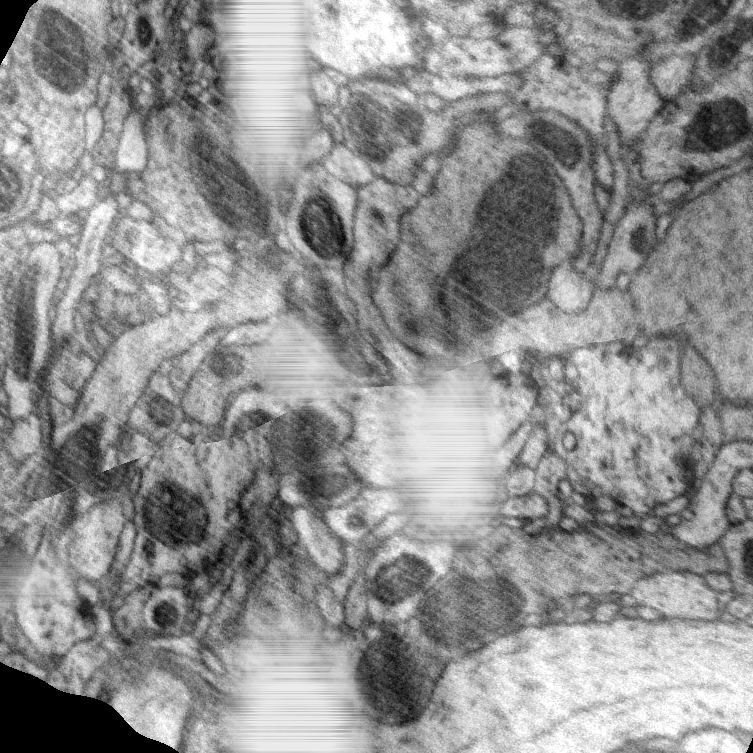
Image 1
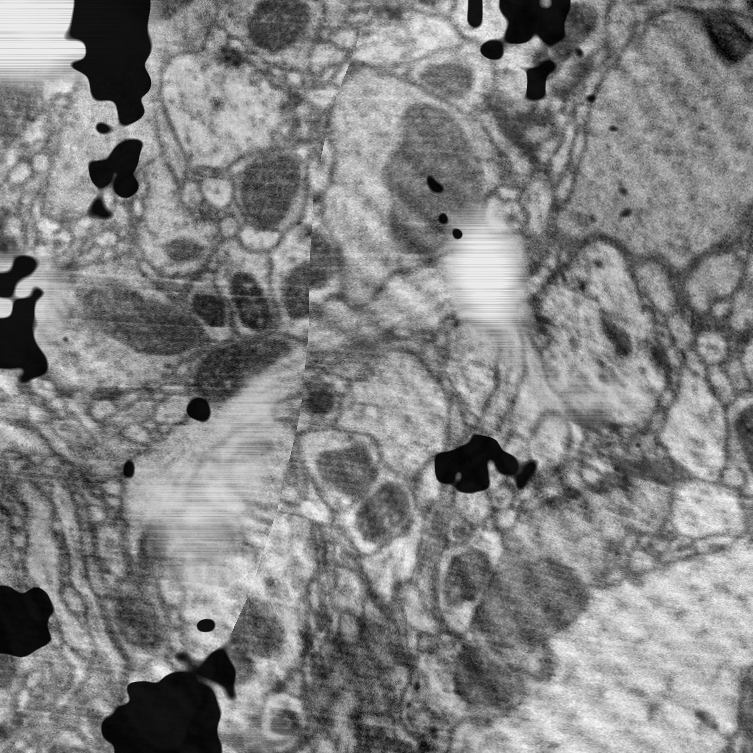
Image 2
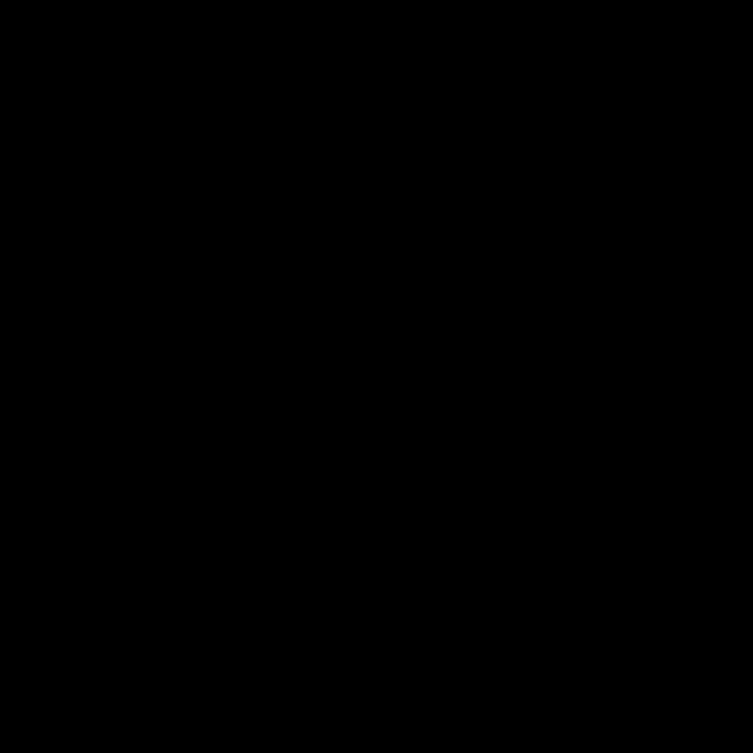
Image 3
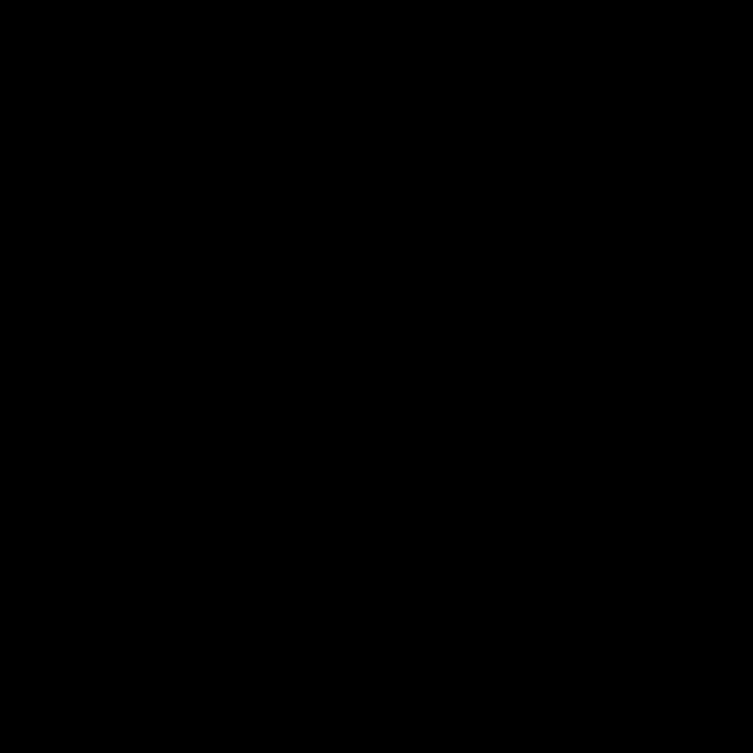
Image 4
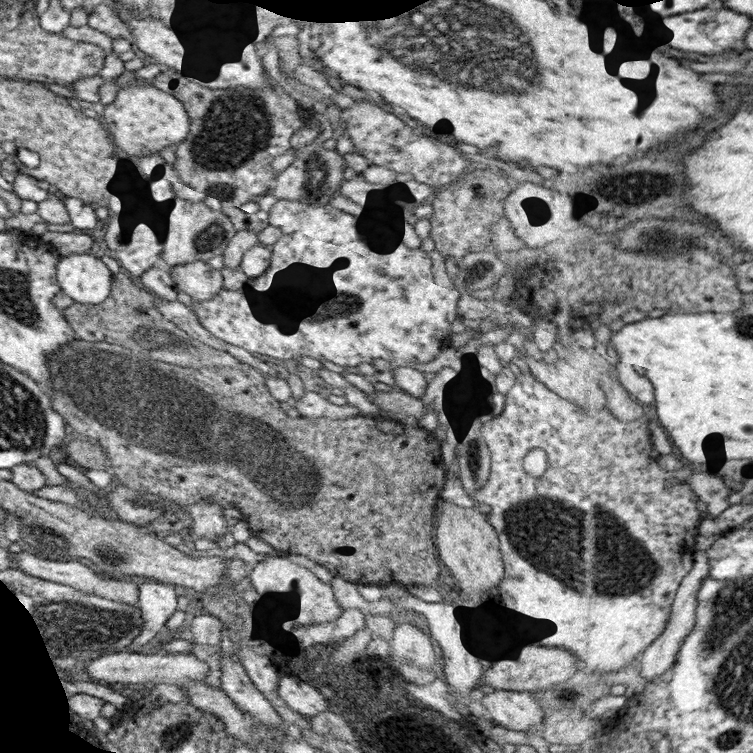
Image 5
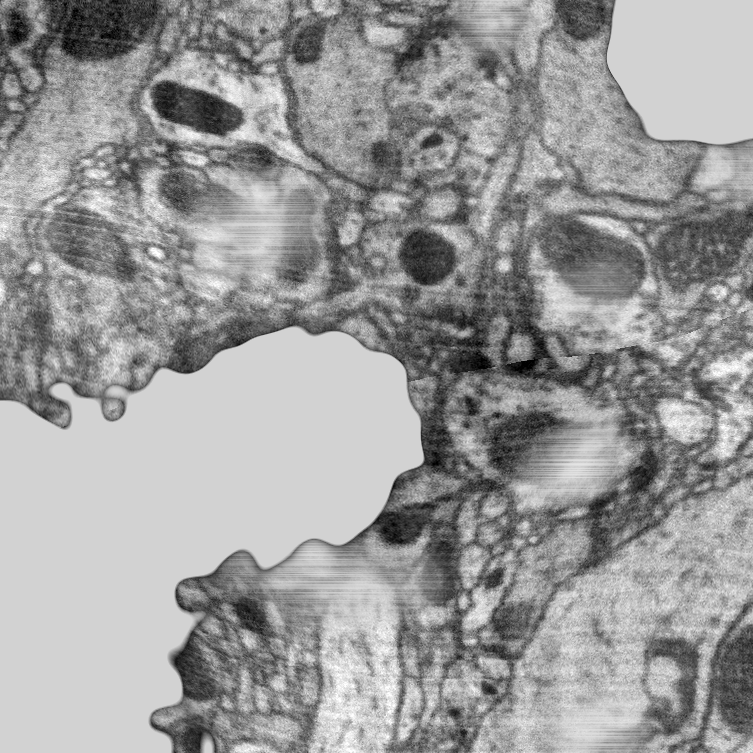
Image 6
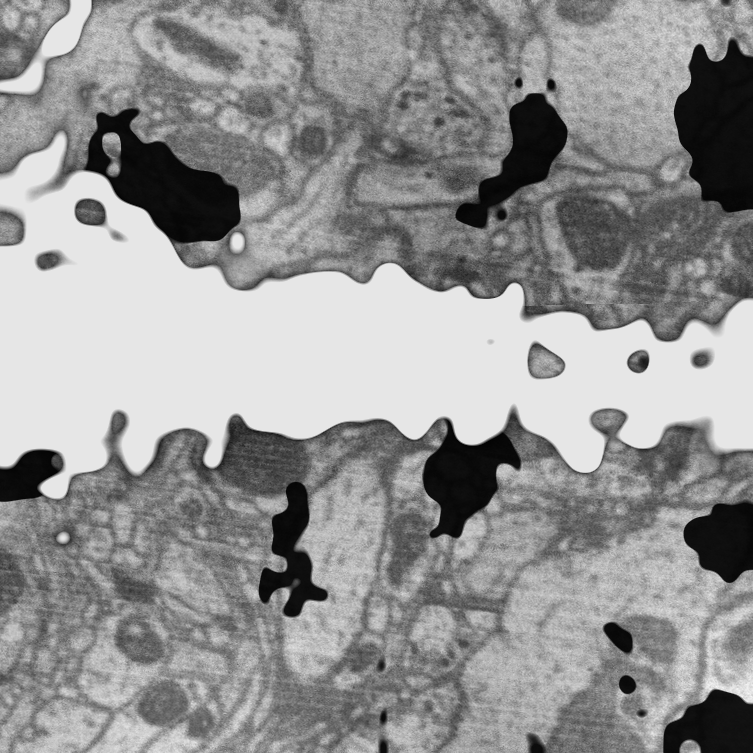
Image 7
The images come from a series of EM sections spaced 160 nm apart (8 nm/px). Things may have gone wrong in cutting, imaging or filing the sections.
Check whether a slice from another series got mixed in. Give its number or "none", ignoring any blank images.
5

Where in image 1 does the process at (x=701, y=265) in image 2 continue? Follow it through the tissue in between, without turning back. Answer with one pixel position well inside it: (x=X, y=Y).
(x=737, y=422)

